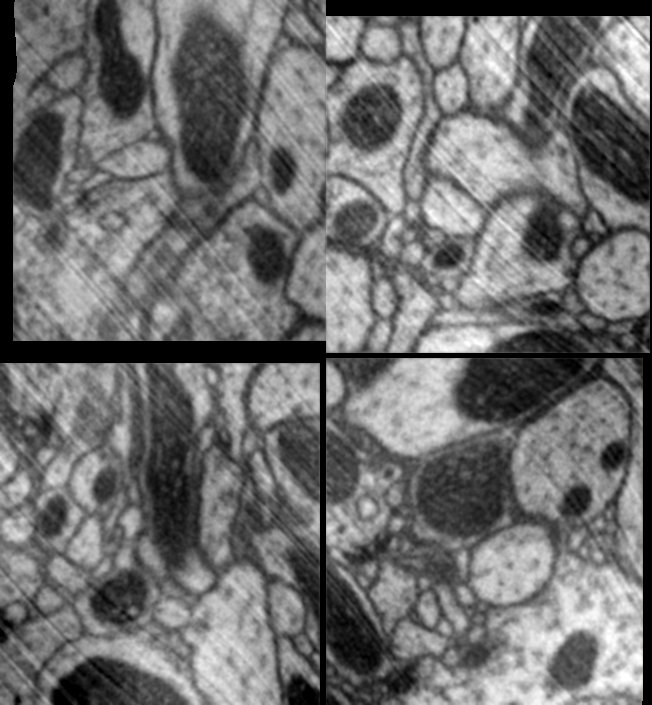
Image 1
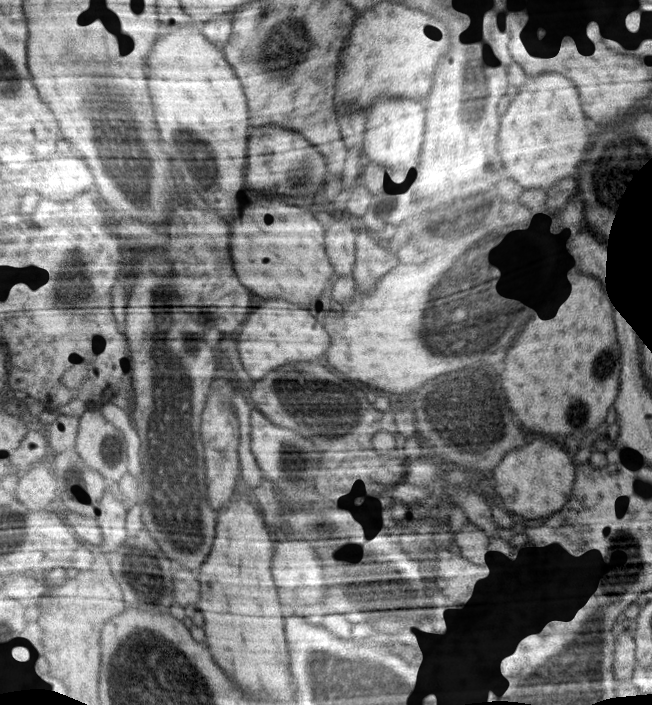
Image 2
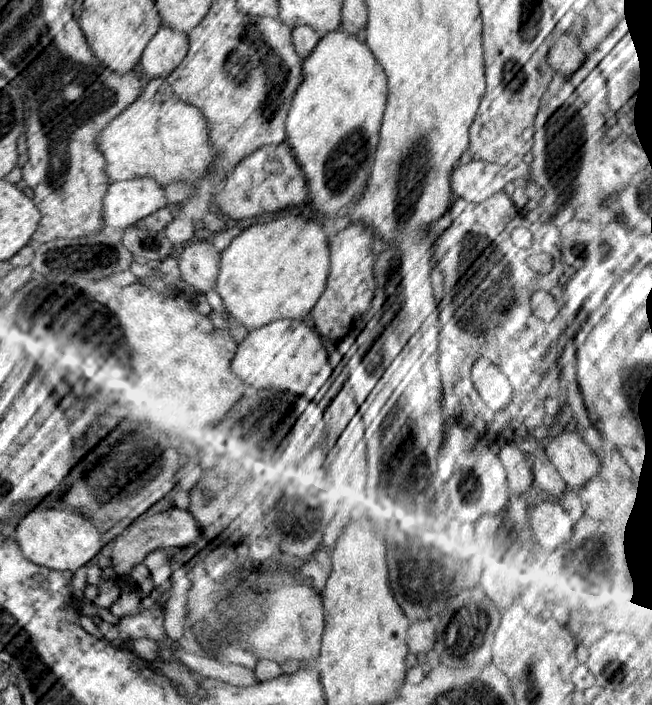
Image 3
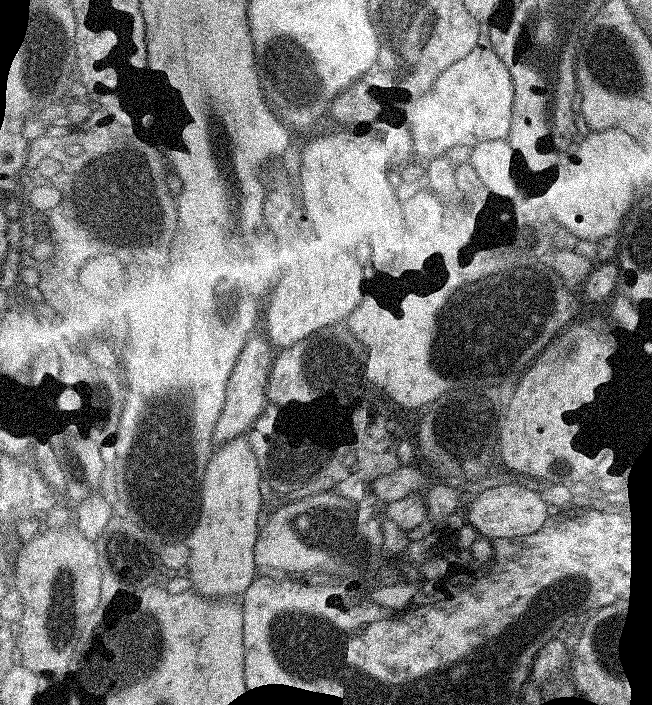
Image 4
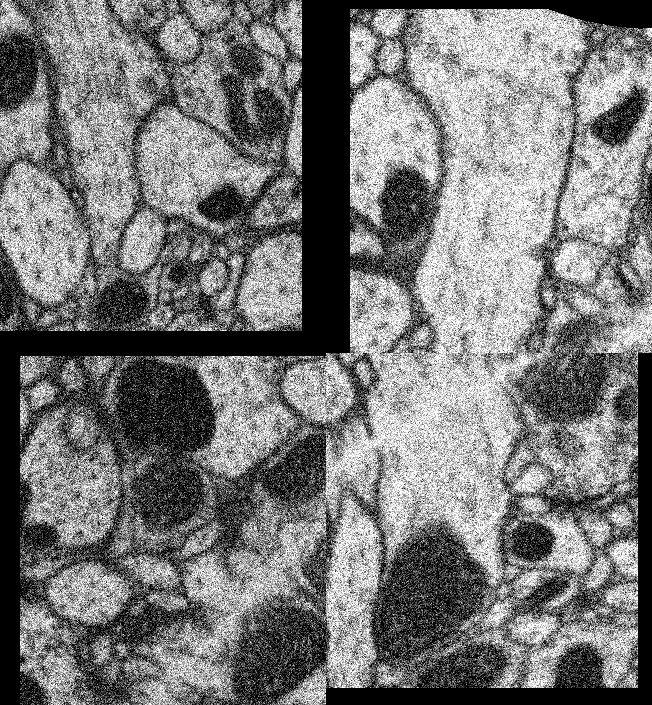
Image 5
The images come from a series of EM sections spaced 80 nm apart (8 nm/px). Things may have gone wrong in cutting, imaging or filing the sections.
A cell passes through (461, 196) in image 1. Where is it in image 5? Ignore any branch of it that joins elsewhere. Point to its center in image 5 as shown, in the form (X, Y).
(142, 244)

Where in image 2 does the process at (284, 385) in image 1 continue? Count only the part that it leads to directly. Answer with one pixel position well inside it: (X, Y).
(278, 333)

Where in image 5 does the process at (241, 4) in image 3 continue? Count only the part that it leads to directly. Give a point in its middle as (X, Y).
(267, 39)

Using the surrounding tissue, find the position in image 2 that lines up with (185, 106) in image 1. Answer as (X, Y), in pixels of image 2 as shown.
(79, 104)

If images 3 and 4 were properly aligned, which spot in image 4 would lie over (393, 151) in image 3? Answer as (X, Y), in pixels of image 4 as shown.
(233, 71)

